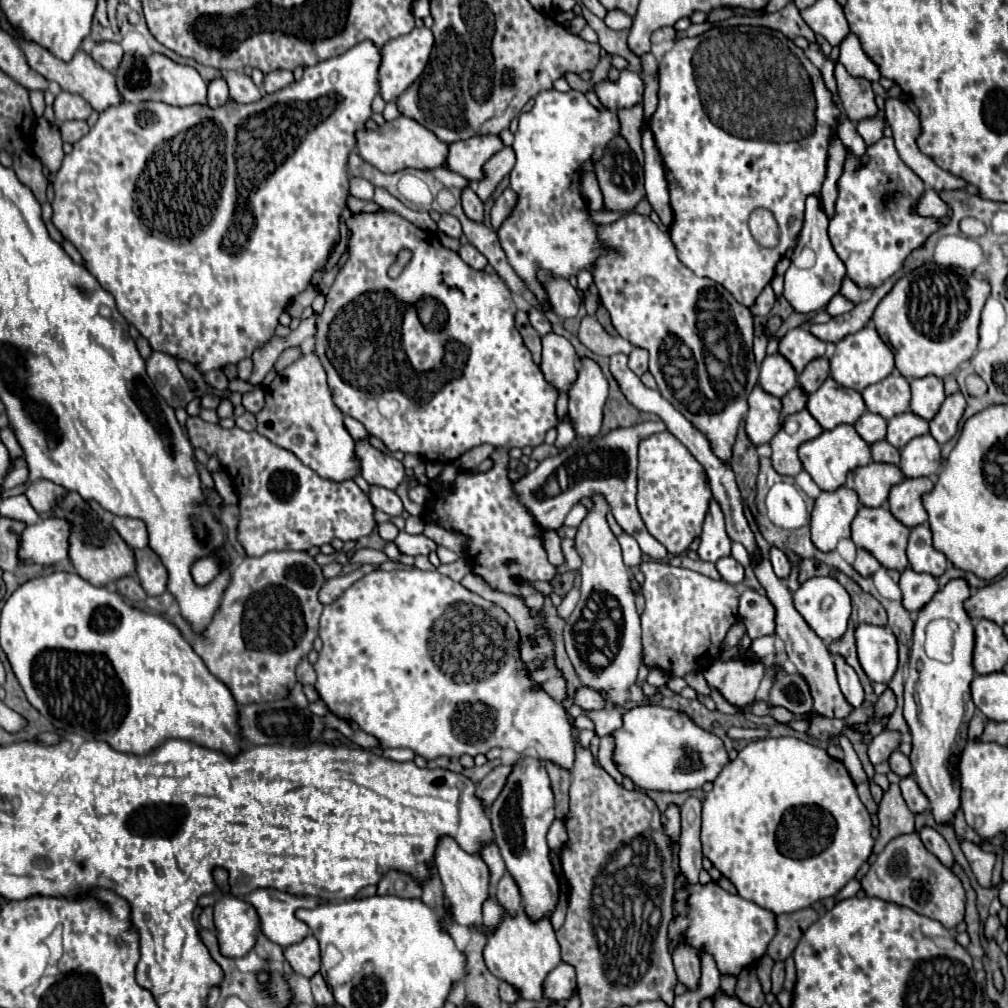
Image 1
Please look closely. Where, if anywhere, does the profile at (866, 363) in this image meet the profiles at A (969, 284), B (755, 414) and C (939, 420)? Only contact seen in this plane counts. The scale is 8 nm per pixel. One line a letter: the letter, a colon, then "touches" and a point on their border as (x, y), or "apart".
A: touches (885, 343)
B: apart
C: apart

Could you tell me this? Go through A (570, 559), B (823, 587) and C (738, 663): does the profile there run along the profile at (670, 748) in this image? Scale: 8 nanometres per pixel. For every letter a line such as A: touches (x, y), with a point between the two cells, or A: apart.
A: apart
B: apart
C: apart

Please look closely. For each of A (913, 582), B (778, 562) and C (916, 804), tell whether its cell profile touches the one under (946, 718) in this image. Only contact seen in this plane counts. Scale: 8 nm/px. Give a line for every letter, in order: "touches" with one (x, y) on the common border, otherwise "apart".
A: touches (928, 601)
B: apart
C: touches (922, 791)

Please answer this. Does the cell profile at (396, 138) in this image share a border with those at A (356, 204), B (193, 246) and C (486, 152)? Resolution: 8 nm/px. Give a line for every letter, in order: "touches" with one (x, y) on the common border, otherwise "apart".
A: apart
B: touches (355, 137)
C: touches (446, 155)

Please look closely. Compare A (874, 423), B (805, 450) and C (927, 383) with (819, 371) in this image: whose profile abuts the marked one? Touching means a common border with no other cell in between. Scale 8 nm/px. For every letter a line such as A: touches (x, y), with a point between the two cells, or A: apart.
A: apart
B: apart
C: apart

